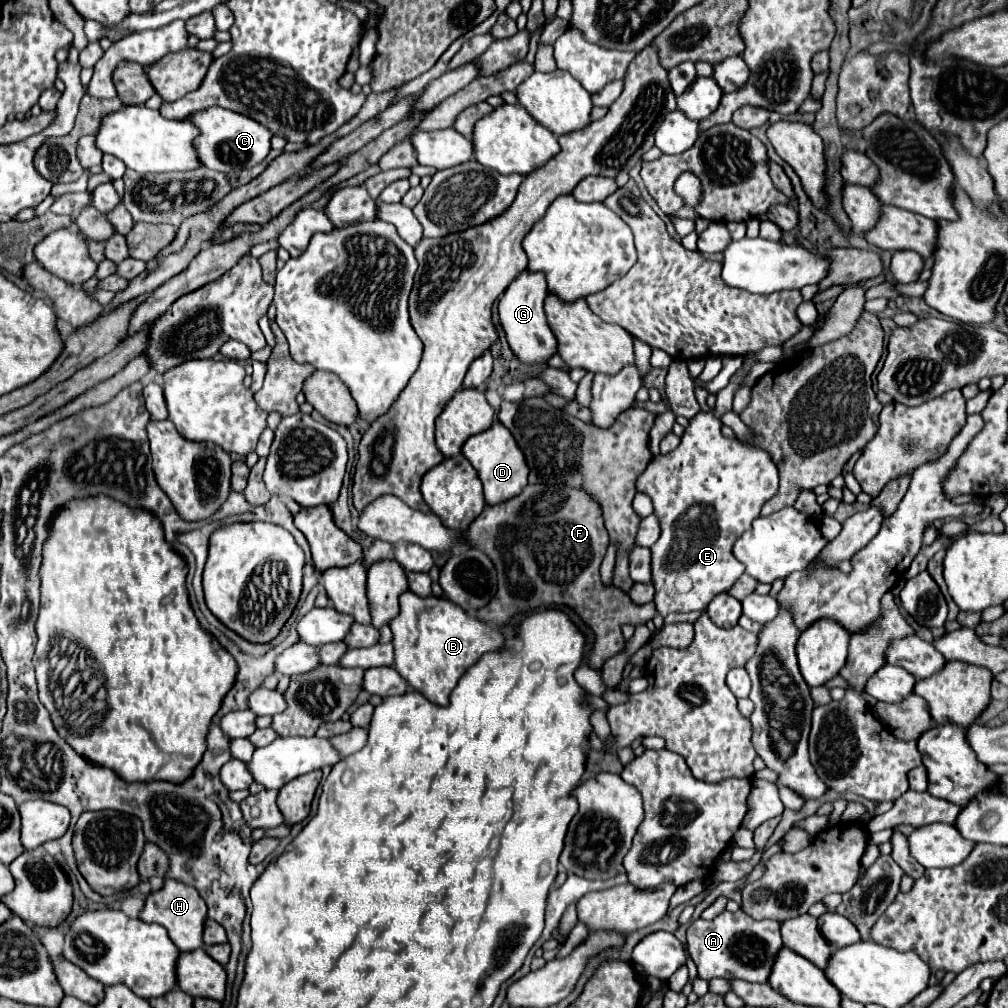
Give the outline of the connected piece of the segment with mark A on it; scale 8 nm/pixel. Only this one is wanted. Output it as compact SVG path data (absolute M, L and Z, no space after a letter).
M742 910L722 912L714 920L694 920L688 928L686 948L698 966L698 976L704 980L738 978L746 982L768 982L772 962L782 948L780 924L776 920L754 920Z

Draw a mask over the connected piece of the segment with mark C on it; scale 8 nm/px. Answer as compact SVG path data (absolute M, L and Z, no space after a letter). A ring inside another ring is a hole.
M214 106L204 112L192 114L188 120L194 122L196 128L200 130L200 136L196 138L194 144L198 150L198 158L202 162L202 166L206 166L206 168L212 168L218 172L238 172L238 170L260 164L270 152L272 132L268 132L268 128L264 128L262 124L258 124L256 120L252 120L244 114L236 114L232 110Z

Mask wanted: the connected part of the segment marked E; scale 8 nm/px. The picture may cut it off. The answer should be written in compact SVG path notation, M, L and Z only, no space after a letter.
M746 354L742 368L730 378L730 384L716 394L716 412L698 412L690 420L690 426L684 430L680 446L668 454L654 456L648 468L636 480L636 492L644 492L646 496L650 496L654 514L658 516L662 530L658 542L650 548L652 584L656 588L654 606L662 616L670 612L704 612L714 596L730 590L730 586L744 574L744 566L732 554L734 540L750 528L752 520L760 516L760 508L764 506L764 502L772 498L778 490L778 470L768 452L760 448L750 448L738 438L724 438L720 434L720 416L732 410L732 396L740 388L742 376L754 364L754 354Z

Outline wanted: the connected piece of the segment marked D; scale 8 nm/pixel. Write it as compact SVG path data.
M494 422L488 430L470 436L462 446L462 454L478 470L478 476L480 476L482 486L484 486L486 504L506 502L506 500L514 498L516 494L520 494L524 490L524 486L528 484L526 458L524 458L522 450L518 448L518 444L516 444L514 436L510 434L510 430L502 424L498 424L498 422Z

